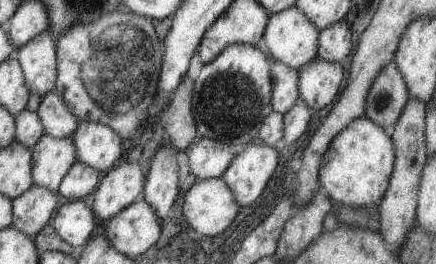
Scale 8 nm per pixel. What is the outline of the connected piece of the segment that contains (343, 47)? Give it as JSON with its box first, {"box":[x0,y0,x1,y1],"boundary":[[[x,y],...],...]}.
{"box":[318,20,352,63],"boundary":[[[346,20],[319,31],[318,58],[340,63],[352,51],[352,31]]]}

